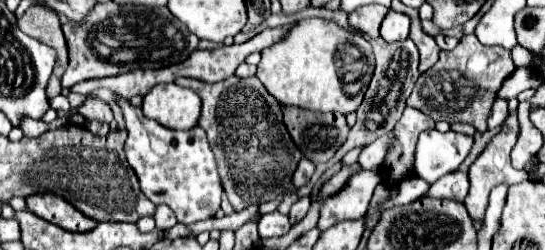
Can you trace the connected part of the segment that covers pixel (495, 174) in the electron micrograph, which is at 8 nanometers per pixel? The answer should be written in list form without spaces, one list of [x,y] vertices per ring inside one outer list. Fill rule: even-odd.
[[[509,112],[505,122],[503,122],[503,128],[491,138],[491,142],[485,146],[485,150],[481,152],[481,156],[473,162],[471,170],[469,170],[469,180],[471,180],[471,190],[465,198],[465,208],[469,210],[469,216],[471,218],[483,218],[485,216],[485,210],[487,210],[487,198],[489,198],[489,192],[493,186],[501,184],[501,182],[507,182],[507,184],[513,184],[513,182],[523,182],[527,180],[529,176],[523,172],[523,170],[515,170],[511,166],[511,150],[517,142],[517,136],[519,136],[519,120],[517,120],[517,112]]]

